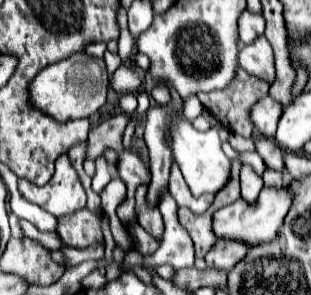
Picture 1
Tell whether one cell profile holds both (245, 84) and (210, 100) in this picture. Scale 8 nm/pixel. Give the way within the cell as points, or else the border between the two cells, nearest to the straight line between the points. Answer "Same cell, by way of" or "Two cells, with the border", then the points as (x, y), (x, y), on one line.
Same cell, by way of (227, 94)

